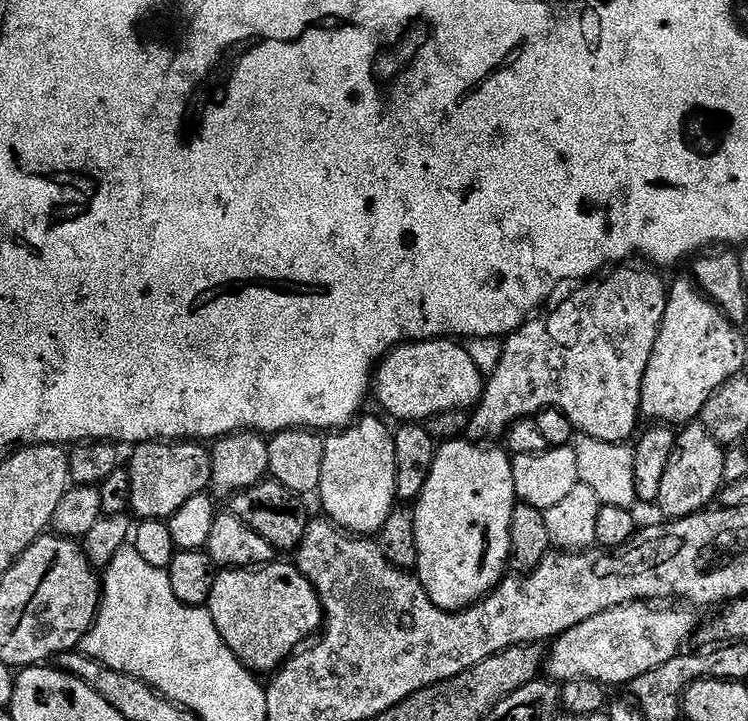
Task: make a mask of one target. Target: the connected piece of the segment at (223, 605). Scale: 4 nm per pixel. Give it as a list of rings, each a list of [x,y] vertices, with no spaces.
[[[280,563],[258,569],[217,571],[206,605],[226,646],[256,674],[275,673],[307,636],[315,637],[321,631],[324,623],[324,607],[314,586],[296,569],[295,563]]]

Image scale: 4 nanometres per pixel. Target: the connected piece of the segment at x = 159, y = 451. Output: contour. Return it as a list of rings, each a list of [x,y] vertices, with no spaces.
[[[152,440],[131,449],[126,460],[130,474],[130,512],[140,520],[162,520],[175,512],[190,498],[205,495],[212,483],[212,453],[200,442],[161,442]]]

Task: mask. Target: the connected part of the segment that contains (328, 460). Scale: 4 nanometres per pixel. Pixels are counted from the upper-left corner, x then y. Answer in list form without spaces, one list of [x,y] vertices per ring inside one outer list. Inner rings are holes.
[[[363,416],[325,439],[318,497],[324,507],[323,515],[337,528],[354,536],[372,538],[386,526],[386,518],[390,518],[398,504],[394,432],[378,417]]]

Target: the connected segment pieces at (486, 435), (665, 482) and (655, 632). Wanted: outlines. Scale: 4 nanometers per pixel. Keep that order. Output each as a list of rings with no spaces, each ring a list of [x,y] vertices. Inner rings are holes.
[[[617,267],[599,278],[581,283],[577,287],[580,289],[573,296],[566,297],[549,316],[529,318],[517,332],[506,337],[502,362],[498,364],[498,370],[487,377],[484,394],[469,415],[467,439],[473,442],[499,441],[496,439],[499,436],[501,439],[513,424],[535,418],[547,408],[557,408],[566,414],[577,433],[593,436],[602,442],[628,444],[637,435],[636,423],[642,420],[642,378],[666,314],[669,285],[666,280],[664,284],[663,278],[656,273],[659,271],[628,267]]]
[[[693,422],[681,427],[676,437],[676,449],[674,454],[670,454],[670,462],[666,465],[666,474],[662,474],[662,490],[658,490],[656,499],[658,509],[664,515],[661,517],[669,521],[681,520],[705,511],[719,497],[726,484],[724,454],[725,449],[703,424]]]
[[[637,602],[614,606],[602,614],[594,614],[594,618],[586,618],[586,622],[566,630],[551,641],[546,652],[547,675],[556,682],[589,680],[605,686],[631,685],[634,678],[670,662],[675,656],[679,656],[685,651],[684,643],[693,639],[698,628],[696,616],[692,612],[695,611],[684,606],[653,606],[648,602]]]

